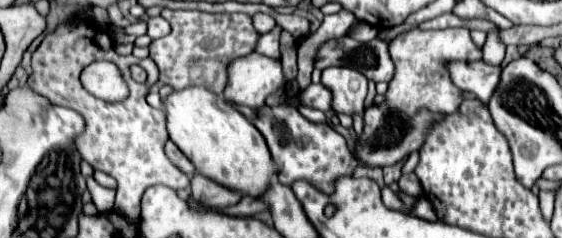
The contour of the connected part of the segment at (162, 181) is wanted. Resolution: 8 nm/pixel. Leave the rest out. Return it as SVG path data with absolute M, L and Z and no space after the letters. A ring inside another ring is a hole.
M77 19L77 21L73 21L73 23L61 23L61 25L57 25L57 29L55 29L53 33L47 33L45 39L41 41L39 49L33 53L33 63L31 63L31 65L33 65L33 75L29 77L27 87L31 87L31 91L35 91L37 95L47 97L49 103L59 105L59 107L63 105L63 107L67 107L67 109L73 109L73 111L77 111L77 113L85 119L83 135L77 135L77 137L75 137L75 149L79 151L79 155L81 155L93 169L99 169L99 171L111 175L111 177L117 181L117 199L115 199L115 205L113 205L115 211L119 211L119 213L127 215L129 219L135 219L135 221L137 221L137 219L139 219L139 201L141 201L141 197L143 197L143 193L145 193L147 187L151 187L151 185L167 185L167 187L171 187L171 189L185 189L185 187L189 185L189 177L187 177L183 171L179 171L179 169L167 159L167 155L165 155L165 151L163 151L165 141L169 139L167 127L165 127L165 113L163 113L161 109L153 109L153 107L145 101L145 95L147 95L149 87L157 81L157 75L159 75L159 73L157 73L157 65L155 65L149 57L147 57L147 59L137 59L137 57L133 57L133 55L119 57L119 55L115 53L115 45L113 45L113 41L111 41L109 35L97 31L97 27L93 27L91 23L83 23L83 21ZM101 59L113 61L113 63L121 69L125 81L129 83L131 93L129 93L129 97L127 97L125 101L121 101L121 103L107 103L107 101L101 101L101 99L93 97L91 93L87 93L87 91L81 87L81 81L79 81L81 71L83 71L89 63L101 61ZM131 65L139 65L139 67L143 67L143 69L147 71L147 75L149 75L149 77L147 77L147 83L137 83L137 81L133 81L131 69L129 69Z

